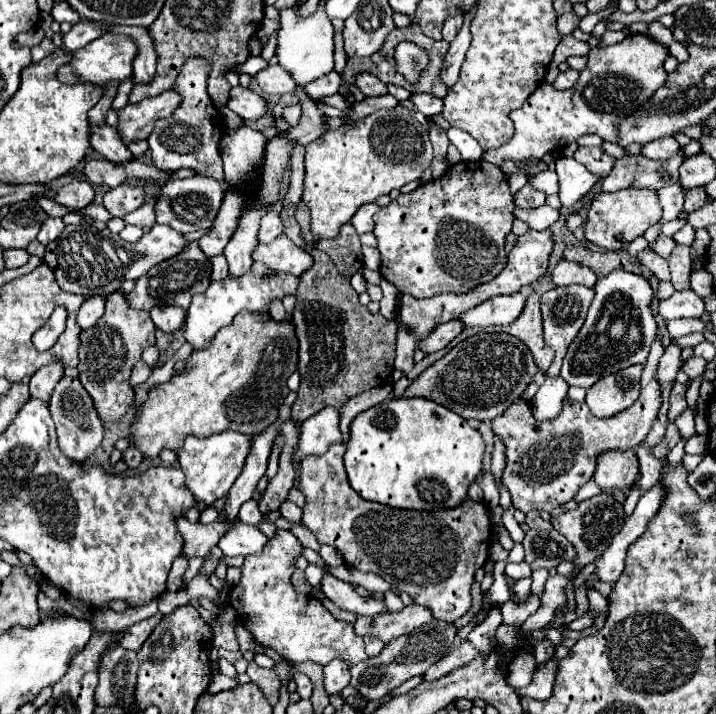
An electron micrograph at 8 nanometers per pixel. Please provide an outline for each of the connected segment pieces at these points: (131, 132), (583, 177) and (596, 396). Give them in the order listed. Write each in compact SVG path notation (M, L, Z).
M166 90L156 98L146 98L136 104L128 104L118 110L118 134L128 146L130 142L146 140L154 128L154 122L168 118L180 104L180 96L174 90Z
M558 158L556 160L556 174L560 178L560 202L564 208L572 210L576 202L580 202L584 196L588 196L598 182L602 182L604 176L588 172L582 164L578 164L574 158Z
M630 366L608 378L600 378L586 394L586 404L596 418L610 418L632 406L640 394L642 366Z

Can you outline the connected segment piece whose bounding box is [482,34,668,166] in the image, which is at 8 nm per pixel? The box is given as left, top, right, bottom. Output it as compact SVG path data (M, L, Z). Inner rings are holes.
M630 34L614 46L592 48L576 86L570 90L556 90L552 84L542 82L522 108L510 112L516 130L510 142L486 150L482 158L494 166L500 166L504 160L542 160L544 154L564 150L566 144L584 134L598 134L606 142L618 142L616 122L642 106L666 80L666 56L666 46L642 34Z

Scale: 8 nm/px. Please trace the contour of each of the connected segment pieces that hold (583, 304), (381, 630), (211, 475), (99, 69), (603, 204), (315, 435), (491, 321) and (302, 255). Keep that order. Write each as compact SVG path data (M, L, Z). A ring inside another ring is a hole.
M556 286L556 288L548 290L546 294L542 294L544 340L546 340L548 346L556 352L556 358L554 358L552 366L548 368L546 376L558 376L558 374L560 374L560 366L562 366L564 354L566 354L566 350L568 350L568 344L576 338L578 330L582 328L592 298L594 298L594 290L592 290L592 288L586 288L586 286L566 286L566 288L558 288L558 286Z
M412 604L406 606L400 612L388 612L388 614L380 614L374 618L366 618L366 616L358 616L354 622L354 632L358 636L376 636L384 642L390 642L398 636L408 634L410 630L432 622L432 612L426 606L420 604Z
M224 430L204 440L194 436L186 438L182 452L178 452L178 462L186 474L186 486L194 492L196 500L210 506L214 500L224 498L240 476L240 470L248 458L248 450L252 450L252 438L234 430Z
M106 34L98 38L96 42L90 42L88 46L74 50L72 60L56 72L60 82L66 84L94 84L94 86L104 86L110 80L124 80L132 76L132 60L136 56L136 44L122 34Z
M618 190L614 194L602 192L590 204L586 220L586 238L602 250L622 250L624 244L630 244L636 236L644 234L650 226L660 222L660 204L654 190Z
M320 410L312 418L300 424L300 442L294 454L296 476L300 476L298 462L308 454L322 454L330 444L342 442L340 434L340 410Z
M522 292L510 296L496 296L472 310L466 310L456 320L460 320L466 328L470 326L506 326L512 324L524 308Z
M280 234L270 244L258 244L252 258L266 264L274 272L288 272L294 276L300 276L306 270L310 270L314 262L304 248L290 242L284 234Z

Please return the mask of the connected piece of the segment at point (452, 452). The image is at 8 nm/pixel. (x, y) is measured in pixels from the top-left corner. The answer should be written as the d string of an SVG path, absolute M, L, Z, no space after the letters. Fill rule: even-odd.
M388 398L380 404L376 404L374 408L358 414L354 418L354 422L350 424L350 438L346 442L346 454L344 454L344 466L346 466L346 474L348 474L348 482L350 486L364 498L364 500L374 500L380 504L388 504L392 508L406 508L406 510L440 510L440 508L456 508L458 504L462 504L468 498L468 486L474 482L474 478L478 476L478 472L482 470L482 454L484 454L484 442L480 438L480 432L470 428L466 424L466 420L458 414L454 414L452 410L426 400L426 398Z

